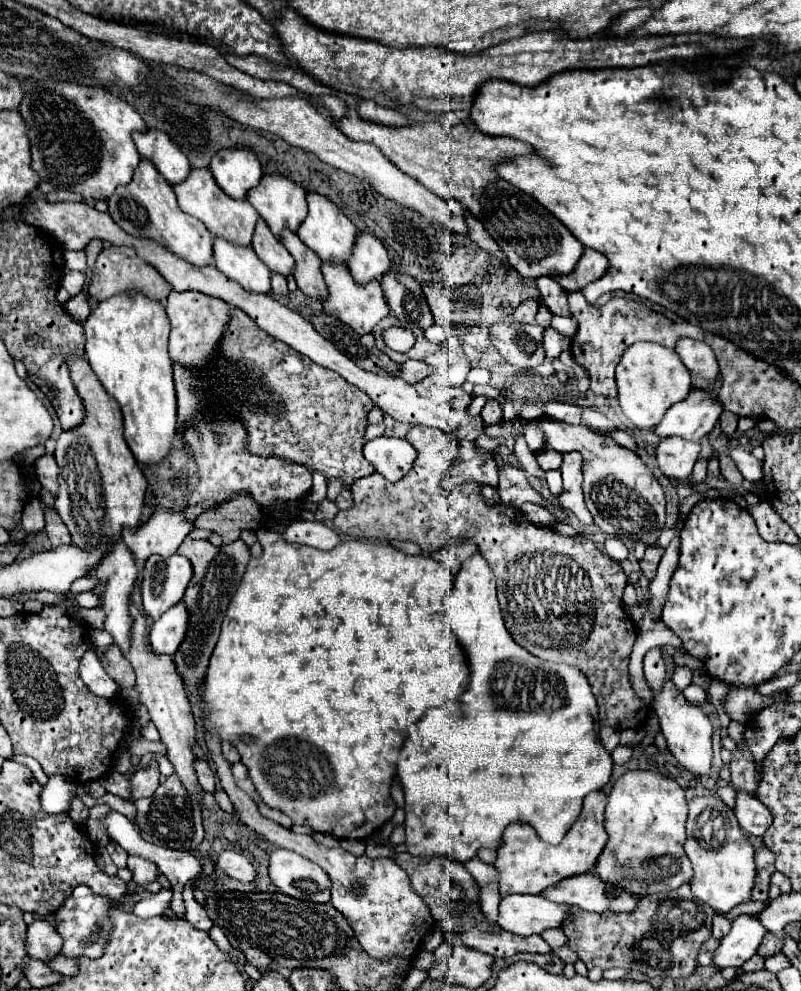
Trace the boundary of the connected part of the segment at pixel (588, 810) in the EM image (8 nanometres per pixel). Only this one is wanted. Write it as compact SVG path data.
M602 790L592 792L592 796L586 796L582 814L558 846L548 846L546 842L542 842L534 834L534 830L530 830L530 826L510 824L502 834L502 844L496 850L496 860L492 864L498 872L500 898L508 894L542 894L546 888L554 886L564 878L592 870L608 842L608 834L604 830L604 806L606 794Z

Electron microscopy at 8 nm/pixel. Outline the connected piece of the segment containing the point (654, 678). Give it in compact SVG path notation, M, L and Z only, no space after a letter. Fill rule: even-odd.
M652 648L644 656L644 674L648 684L652 686L654 692L660 690L662 682L666 680L666 666L664 666L664 656L660 648Z

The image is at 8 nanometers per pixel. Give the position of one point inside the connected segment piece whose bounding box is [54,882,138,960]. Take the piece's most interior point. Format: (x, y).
(83, 921)

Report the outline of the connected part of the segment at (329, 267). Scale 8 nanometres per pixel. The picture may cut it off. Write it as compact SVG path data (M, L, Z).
M322 262L322 272L324 272L324 280L328 284L328 296L322 300L324 312L346 322L348 326L352 326L358 334L370 334L372 328L384 318L388 316L388 304L382 292L382 286L378 280L366 282L366 284L358 284L354 282L354 278L350 276L350 270L346 264L342 262Z

